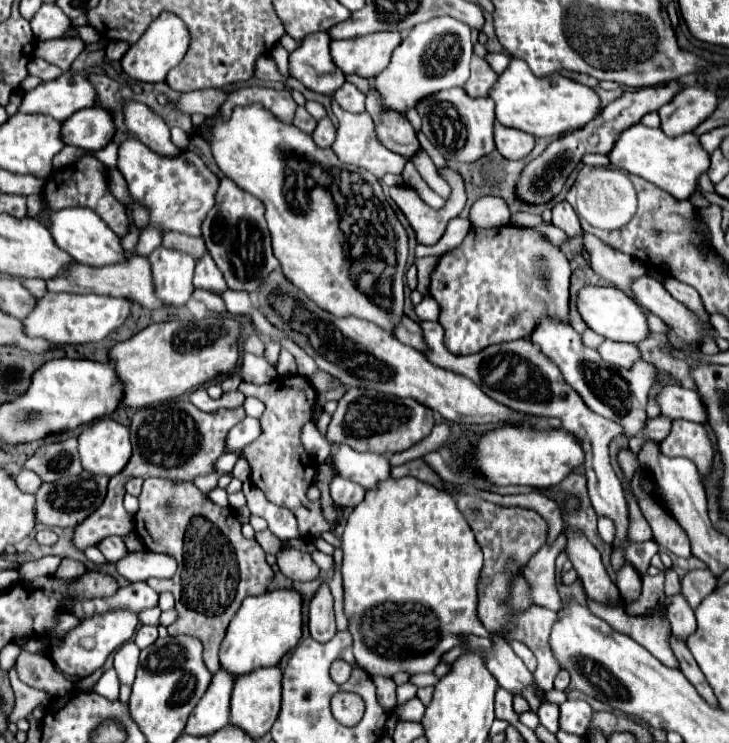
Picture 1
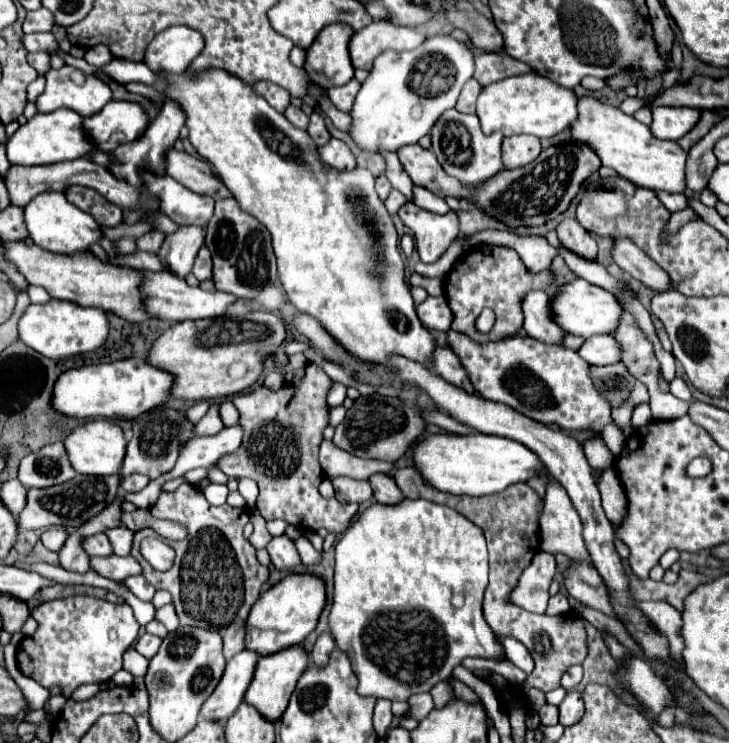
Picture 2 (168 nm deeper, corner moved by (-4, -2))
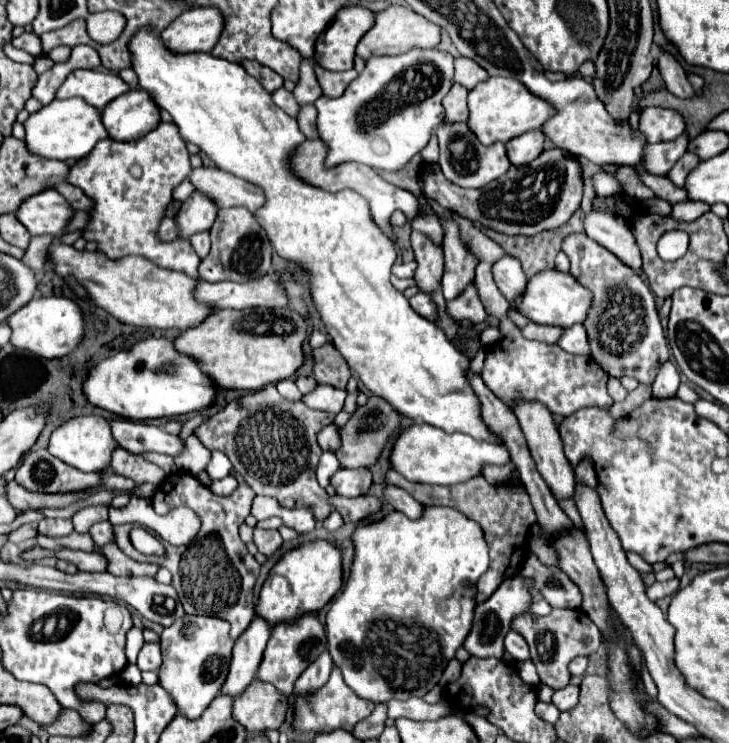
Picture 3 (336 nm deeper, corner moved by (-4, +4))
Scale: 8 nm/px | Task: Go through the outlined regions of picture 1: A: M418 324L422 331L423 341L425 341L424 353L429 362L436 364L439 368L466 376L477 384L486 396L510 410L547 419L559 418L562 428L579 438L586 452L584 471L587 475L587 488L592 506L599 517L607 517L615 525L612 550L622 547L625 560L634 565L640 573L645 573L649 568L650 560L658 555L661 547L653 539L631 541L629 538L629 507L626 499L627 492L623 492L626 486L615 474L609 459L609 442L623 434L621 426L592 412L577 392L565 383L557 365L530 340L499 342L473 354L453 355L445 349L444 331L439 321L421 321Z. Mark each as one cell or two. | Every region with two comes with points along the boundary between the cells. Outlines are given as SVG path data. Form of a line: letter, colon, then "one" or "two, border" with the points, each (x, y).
A: one

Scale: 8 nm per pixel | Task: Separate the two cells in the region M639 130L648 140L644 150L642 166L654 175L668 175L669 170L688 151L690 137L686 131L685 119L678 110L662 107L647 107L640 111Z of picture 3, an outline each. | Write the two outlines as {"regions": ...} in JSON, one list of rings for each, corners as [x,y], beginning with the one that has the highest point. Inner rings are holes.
{"regions":[[[[647,107],[640,111],[639,130],[648,143],[676,140],[686,132],[685,119],[678,110],[662,107]]],[[[683,132],[676,140],[661,143],[647,143],[642,166],[654,175],[668,175],[669,170],[688,151],[689,134]]]]}

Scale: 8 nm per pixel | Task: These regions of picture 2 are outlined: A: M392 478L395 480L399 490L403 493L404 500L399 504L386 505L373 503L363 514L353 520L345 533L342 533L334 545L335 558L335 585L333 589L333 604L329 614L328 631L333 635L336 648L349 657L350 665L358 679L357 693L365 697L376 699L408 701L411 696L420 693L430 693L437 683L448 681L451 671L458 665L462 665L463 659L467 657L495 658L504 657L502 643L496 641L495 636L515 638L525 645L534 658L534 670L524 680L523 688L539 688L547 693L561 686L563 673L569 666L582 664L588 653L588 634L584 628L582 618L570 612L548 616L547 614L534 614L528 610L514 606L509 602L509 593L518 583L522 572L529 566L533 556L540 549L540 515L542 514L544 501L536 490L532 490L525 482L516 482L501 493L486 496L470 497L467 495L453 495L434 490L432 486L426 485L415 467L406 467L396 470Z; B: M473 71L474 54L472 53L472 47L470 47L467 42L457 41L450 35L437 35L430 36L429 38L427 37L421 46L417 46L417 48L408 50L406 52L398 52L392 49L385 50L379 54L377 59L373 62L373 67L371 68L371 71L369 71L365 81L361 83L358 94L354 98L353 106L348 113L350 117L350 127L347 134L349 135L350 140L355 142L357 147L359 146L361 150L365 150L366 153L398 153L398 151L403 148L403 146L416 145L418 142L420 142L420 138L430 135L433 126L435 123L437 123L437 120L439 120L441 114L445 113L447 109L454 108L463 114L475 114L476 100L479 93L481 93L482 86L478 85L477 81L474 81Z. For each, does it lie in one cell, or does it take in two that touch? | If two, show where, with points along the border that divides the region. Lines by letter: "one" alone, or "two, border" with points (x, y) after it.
A: two, border (404, 498), (426, 498), (448, 505), (482, 531), (489, 569), (481, 611), (496, 634)
B: two, border (472, 77), (462, 86), (454, 107)

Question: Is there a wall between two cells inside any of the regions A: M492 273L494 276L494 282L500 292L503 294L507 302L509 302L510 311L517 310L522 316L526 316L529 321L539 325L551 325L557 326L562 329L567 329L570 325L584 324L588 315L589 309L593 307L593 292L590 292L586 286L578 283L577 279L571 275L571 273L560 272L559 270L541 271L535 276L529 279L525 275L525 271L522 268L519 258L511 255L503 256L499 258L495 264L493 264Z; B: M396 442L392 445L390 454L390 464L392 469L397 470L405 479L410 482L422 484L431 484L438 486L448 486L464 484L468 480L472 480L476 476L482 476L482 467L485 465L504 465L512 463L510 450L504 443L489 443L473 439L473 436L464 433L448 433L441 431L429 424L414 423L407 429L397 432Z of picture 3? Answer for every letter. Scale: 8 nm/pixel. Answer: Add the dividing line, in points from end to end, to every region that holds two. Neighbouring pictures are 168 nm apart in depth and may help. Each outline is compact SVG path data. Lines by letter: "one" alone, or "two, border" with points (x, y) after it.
A: two, border (530, 279), (525, 285), (524, 291), (515, 301), (515, 309)
B: one

